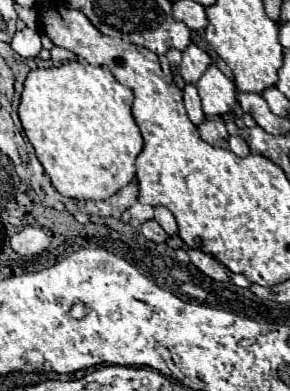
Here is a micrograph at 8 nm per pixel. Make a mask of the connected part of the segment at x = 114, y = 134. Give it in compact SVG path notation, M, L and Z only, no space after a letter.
M68 61L60 67L30 71L24 83L18 117L28 141L36 149L38 161L60 195L98 201L112 197L132 181L136 175L134 161L144 147L140 129L132 117L132 101L134 93L120 85L108 67L92 67L82 61Z

